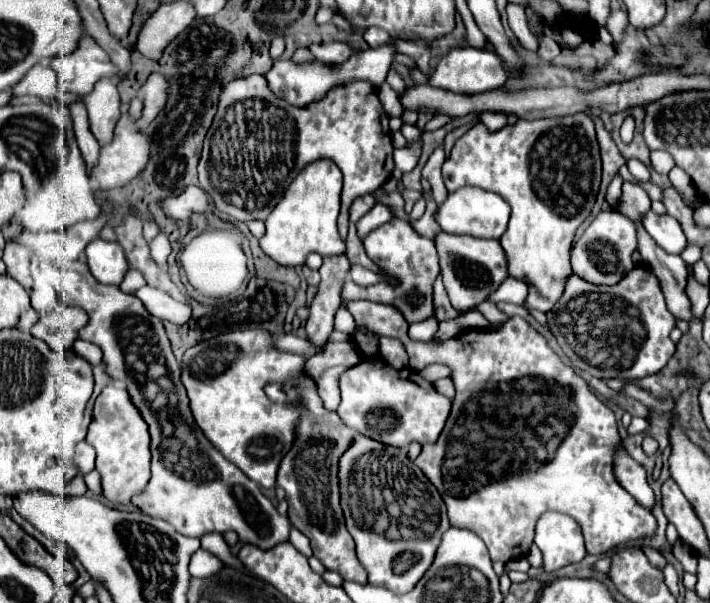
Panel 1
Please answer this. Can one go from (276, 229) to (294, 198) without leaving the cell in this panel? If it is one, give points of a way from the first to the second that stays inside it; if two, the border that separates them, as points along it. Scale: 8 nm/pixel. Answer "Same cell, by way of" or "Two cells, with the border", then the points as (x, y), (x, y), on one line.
Same cell, by way of (275, 226)

